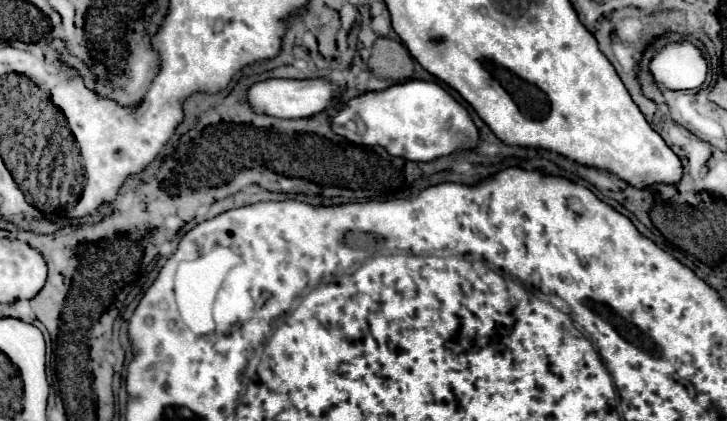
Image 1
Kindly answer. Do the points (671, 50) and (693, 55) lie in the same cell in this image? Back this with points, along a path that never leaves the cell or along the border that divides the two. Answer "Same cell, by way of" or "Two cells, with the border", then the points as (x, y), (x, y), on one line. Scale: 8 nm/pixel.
Same cell, by way of (682, 55)

